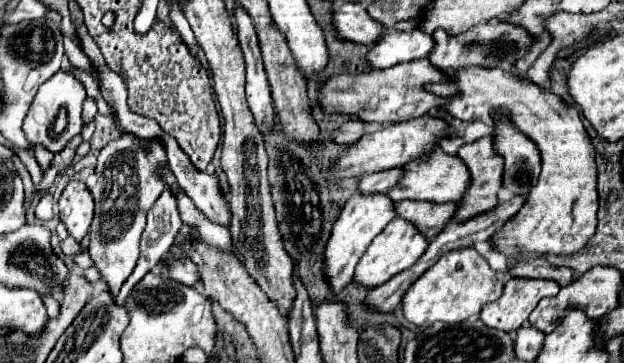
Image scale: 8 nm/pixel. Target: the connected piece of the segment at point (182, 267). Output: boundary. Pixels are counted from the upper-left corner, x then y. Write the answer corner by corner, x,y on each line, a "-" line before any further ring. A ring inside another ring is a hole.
165,255
163,263
169,263
171,273
169,277
173,281
179,281
183,285
189,287
201,287
201,275
199,275
199,267
191,261
191,259
173,259
173,255

